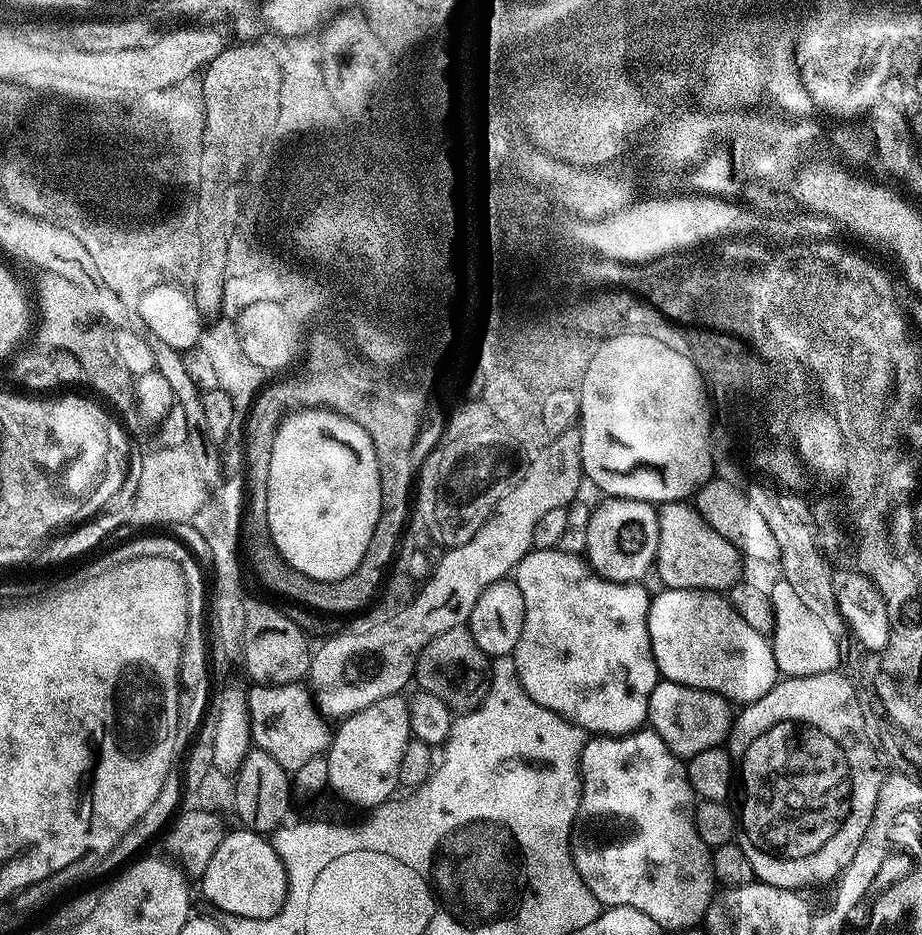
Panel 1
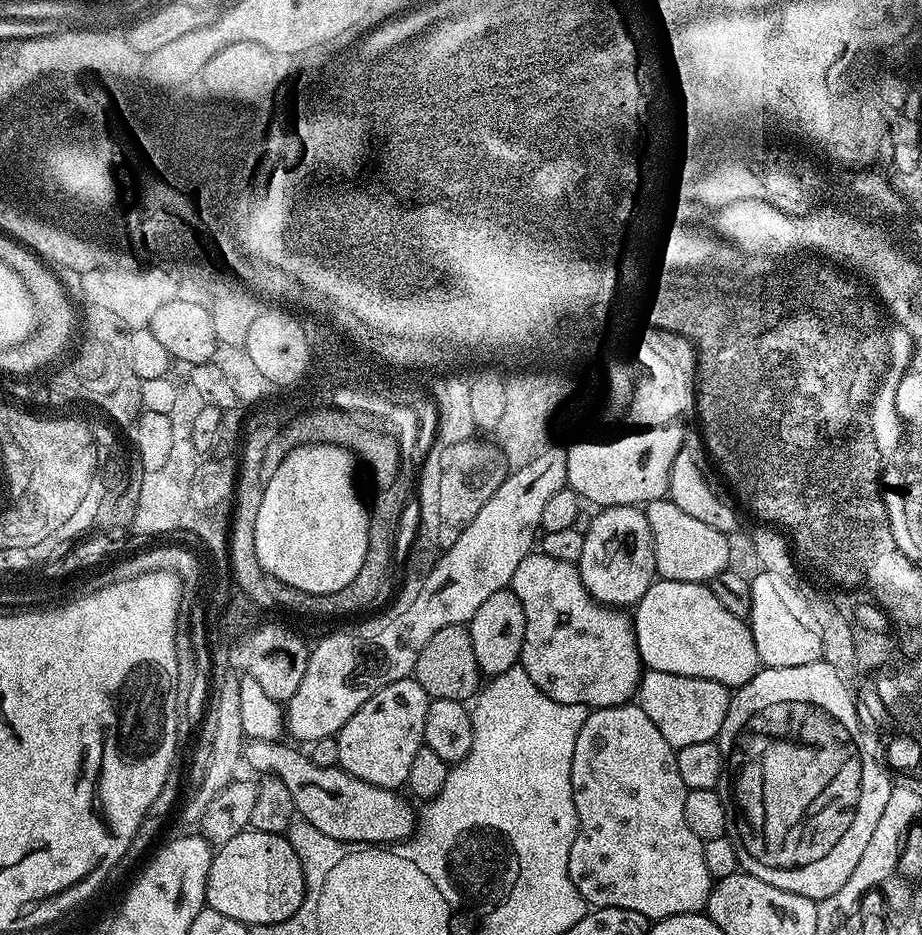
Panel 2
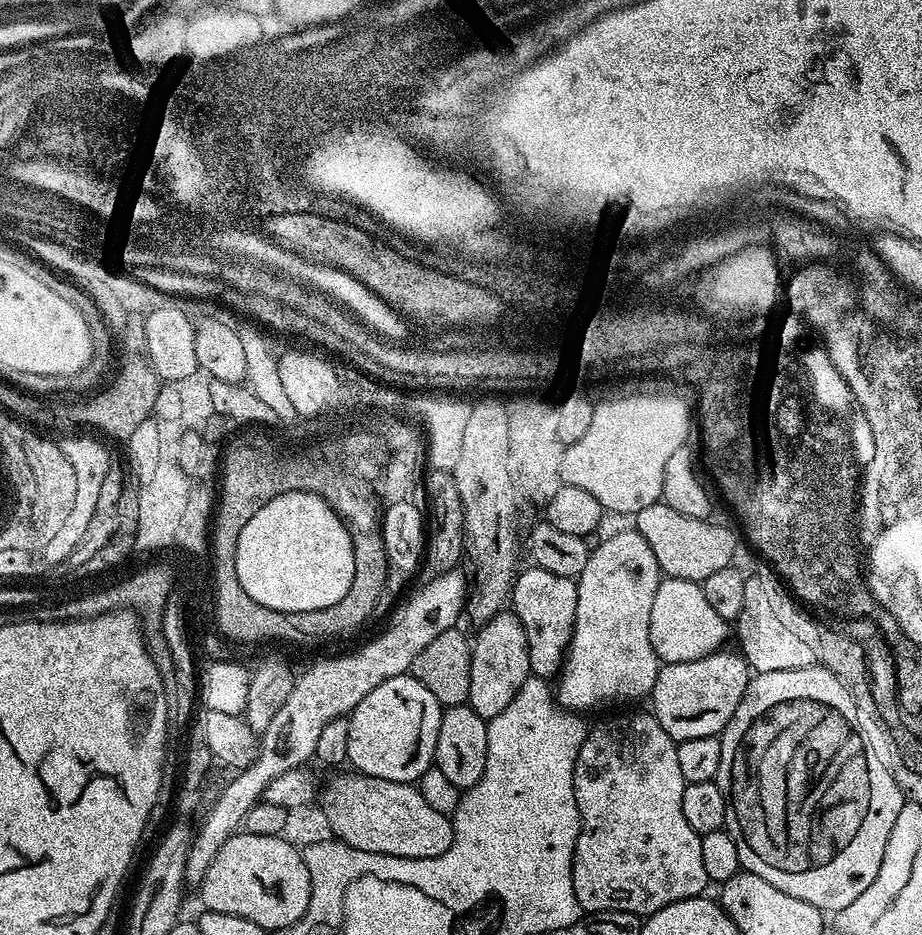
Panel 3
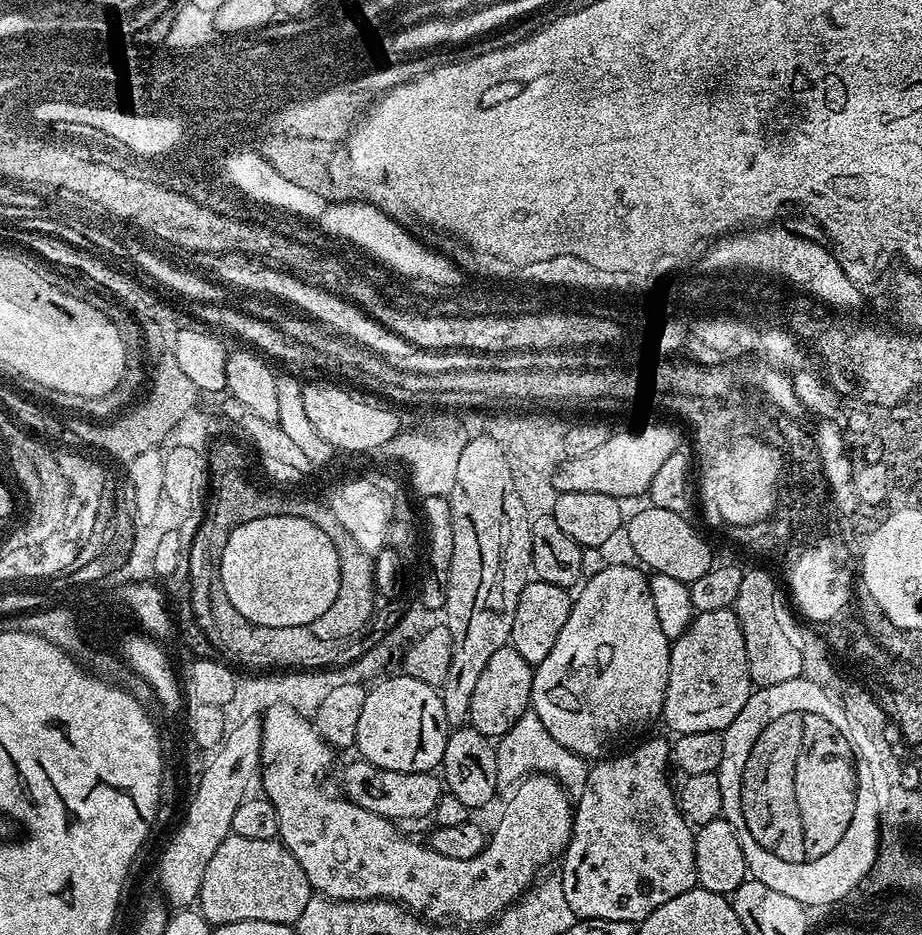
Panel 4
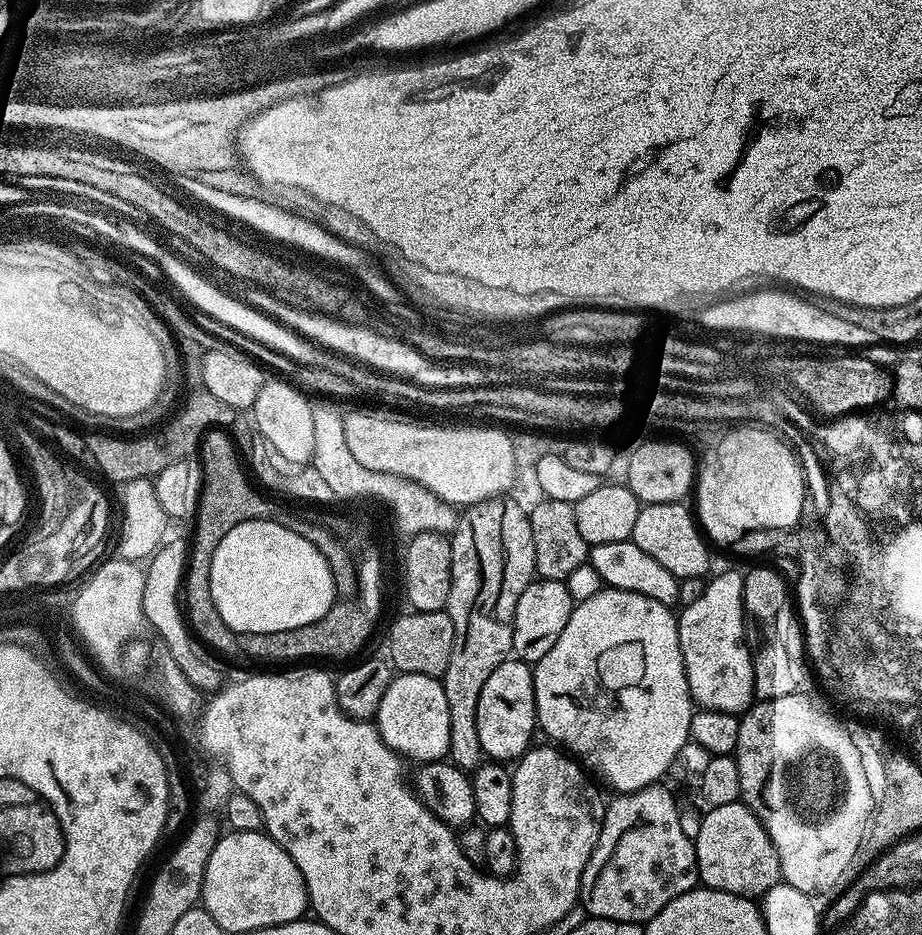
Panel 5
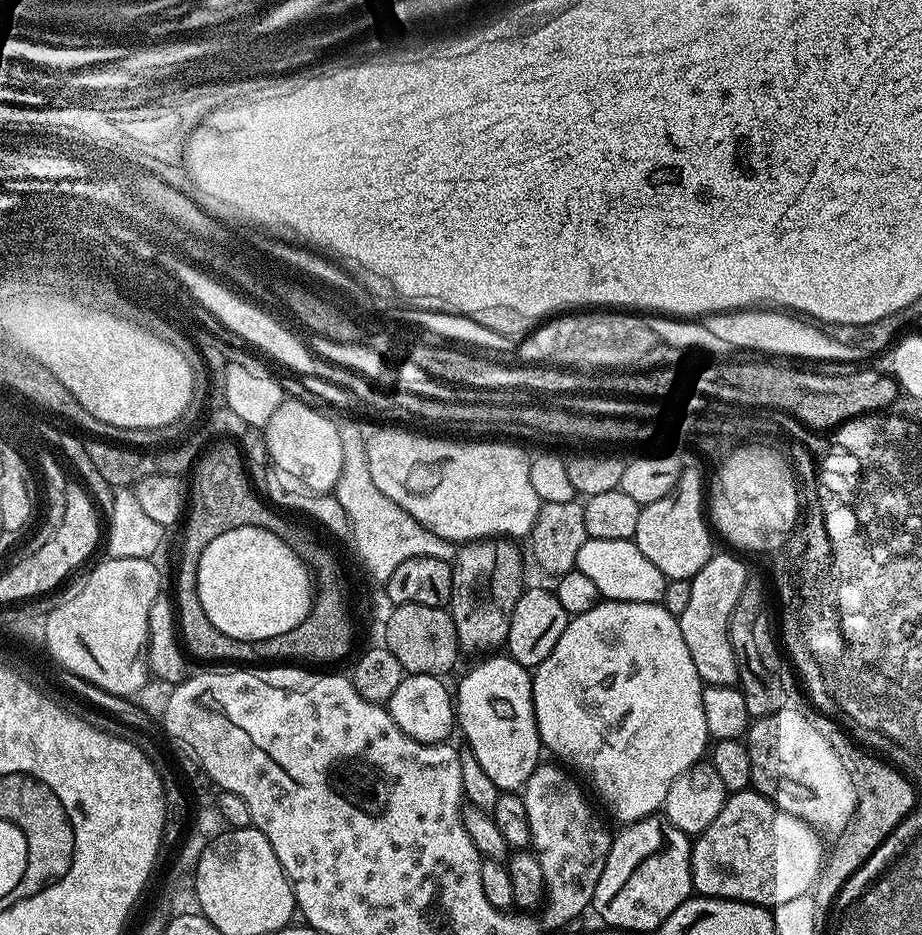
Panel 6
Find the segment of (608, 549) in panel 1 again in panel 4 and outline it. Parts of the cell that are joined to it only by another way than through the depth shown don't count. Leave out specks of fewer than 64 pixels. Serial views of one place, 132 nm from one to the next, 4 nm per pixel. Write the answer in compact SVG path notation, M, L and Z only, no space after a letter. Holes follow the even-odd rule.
M609 563L600 573L583 581L581 592L575 593L566 626L562 626L550 654L535 665L532 674L531 711L542 718L542 726L562 746L585 758L603 757L604 747L611 740L651 720L659 721L664 710L670 674L670 637L662 630L662 622L658 622L649 577L644 577L645 573L632 564Z

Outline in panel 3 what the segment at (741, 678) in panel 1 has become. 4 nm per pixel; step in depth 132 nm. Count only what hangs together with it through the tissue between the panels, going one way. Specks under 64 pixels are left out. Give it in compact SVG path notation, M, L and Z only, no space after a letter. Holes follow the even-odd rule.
M661 579L658 594L654 594L654 606L650 606L650 646L654 646L661 662L677 664L709 656L725 647L727 636L730 636L729 621L723 620L706 602L697 581Z

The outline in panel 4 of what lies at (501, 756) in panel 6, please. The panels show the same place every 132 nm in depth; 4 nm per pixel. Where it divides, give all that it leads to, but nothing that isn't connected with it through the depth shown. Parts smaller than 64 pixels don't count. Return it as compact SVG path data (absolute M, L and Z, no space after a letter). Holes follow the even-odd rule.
M505 646L502 650L497 650L491 656L490 662L486 662L486 670L482 670L474 686L468 711L471 727L477 728L490 738L505 736L510 726L514 726L514 722L518 722L518 718L522 718L522 714L529 711L532 702L533 671L533 665L528 664L516 648Z

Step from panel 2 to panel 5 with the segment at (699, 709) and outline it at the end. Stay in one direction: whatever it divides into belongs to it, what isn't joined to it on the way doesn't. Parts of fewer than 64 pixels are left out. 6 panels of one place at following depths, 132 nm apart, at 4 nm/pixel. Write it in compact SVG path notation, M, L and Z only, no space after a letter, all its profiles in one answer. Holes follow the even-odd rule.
M739 571L718 574L707 581L707 586L696 602L683 606L678 616L680 653L688 683L688 693L701 709L709 712L743 714L754 703L753 653L743 644L744 640L744 578Z

